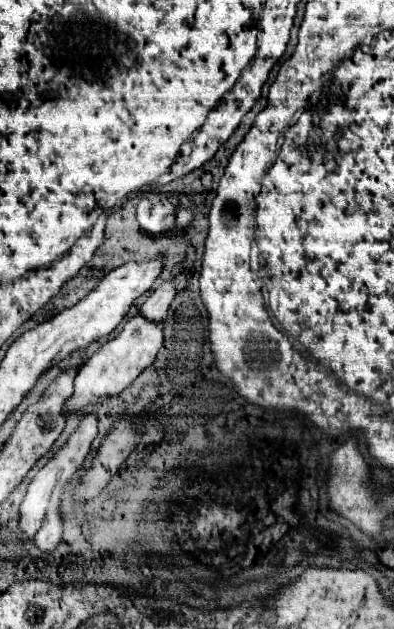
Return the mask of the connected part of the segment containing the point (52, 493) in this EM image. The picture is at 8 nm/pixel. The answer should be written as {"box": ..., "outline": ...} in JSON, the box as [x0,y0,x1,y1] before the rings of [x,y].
{"box":[20,415,96,553],"outline":[[[86,415],[80,419],[78,429],[74,431],[74,435],[68,439],[68,443],[34,475],[34,479],[28,485],[28,493],[20,505],[20,525],[24,529],[24,533],[34,539],[34,543],[40,547],[42,553],[52,553],[62,537],[62,513],[60,513],[60,497],[64,487],[72,481],[72,477],[80,471],[90,445],[96,437],[96,417],[94,415]]]}

